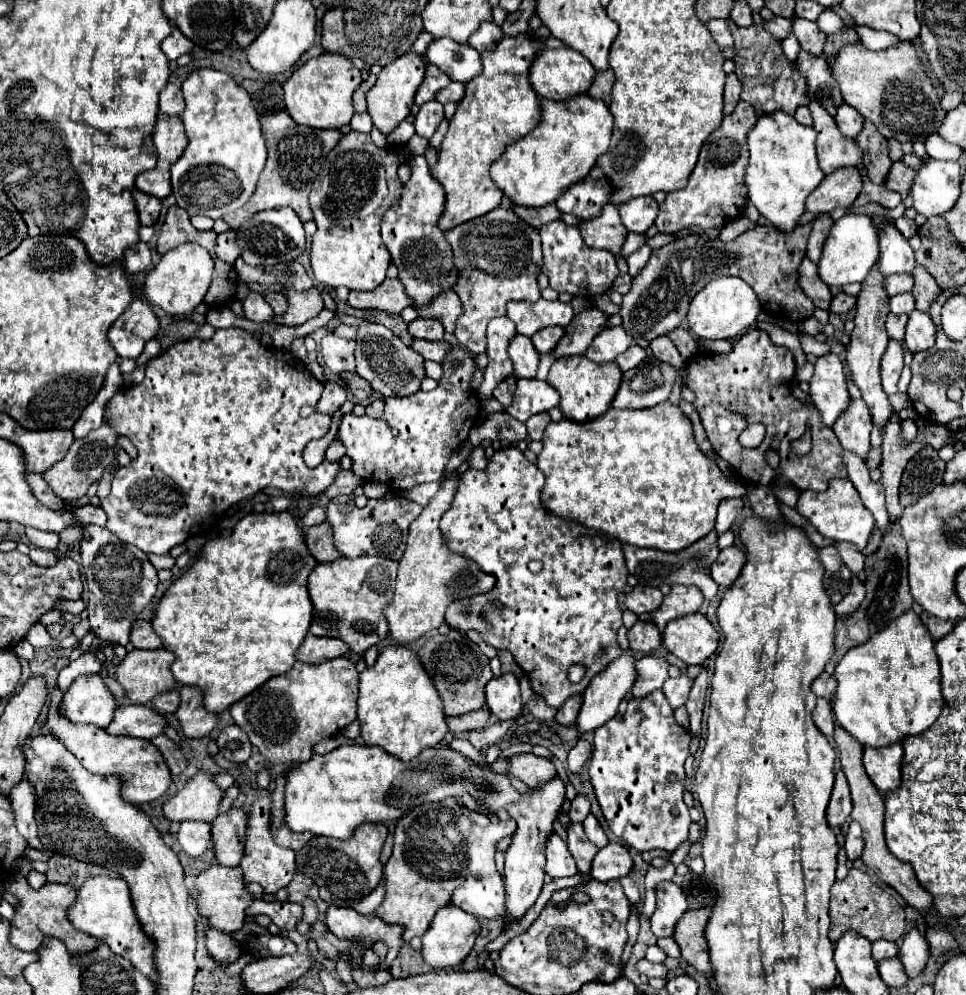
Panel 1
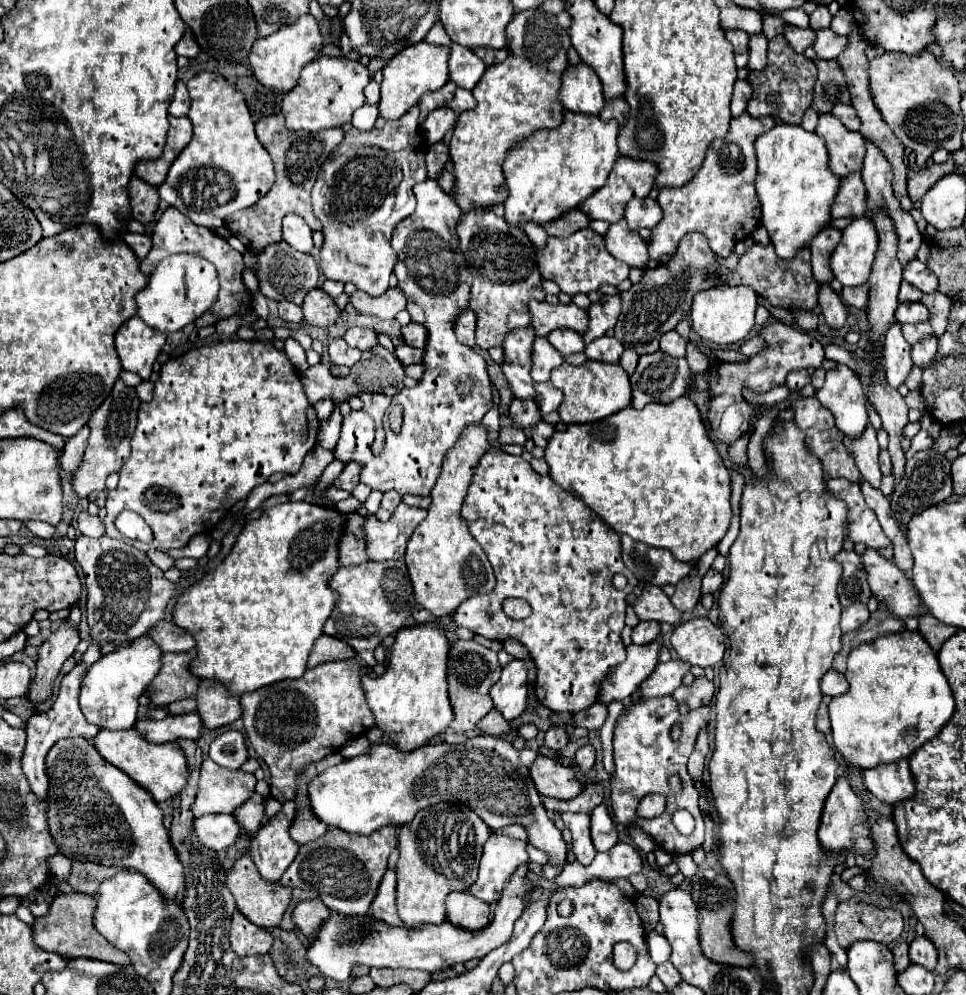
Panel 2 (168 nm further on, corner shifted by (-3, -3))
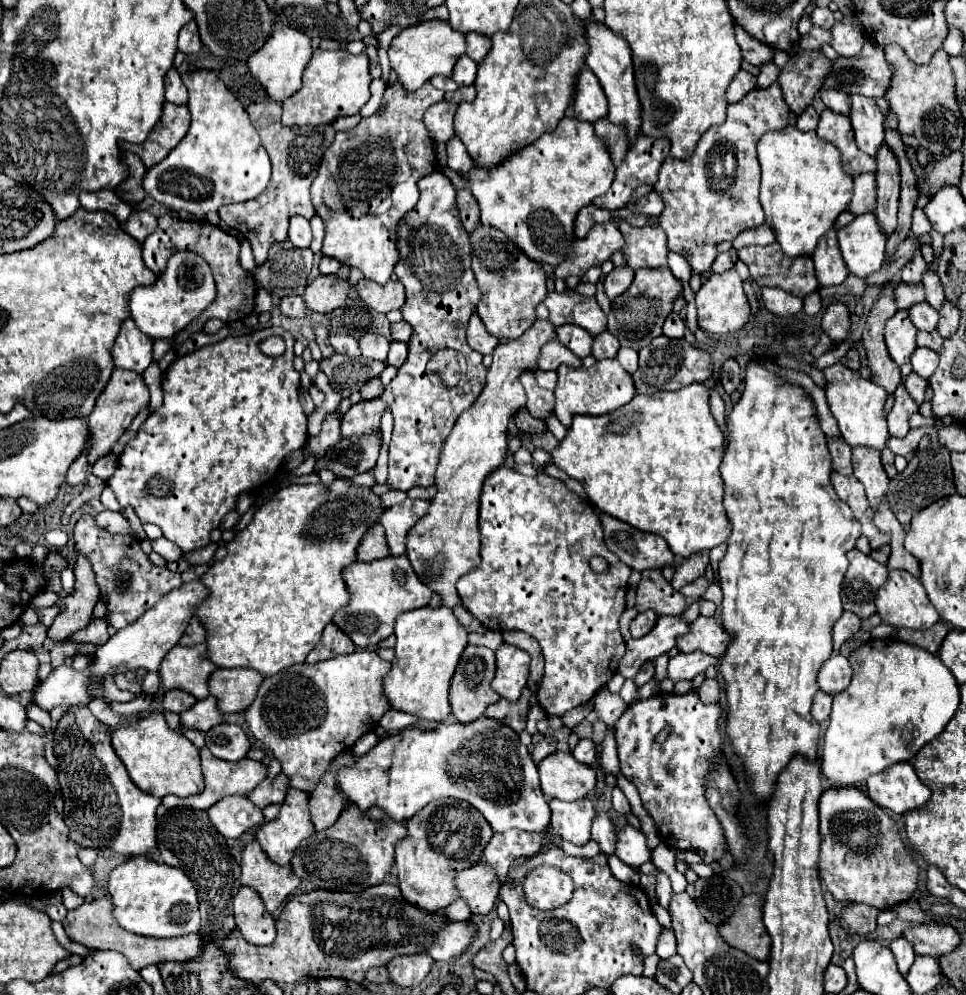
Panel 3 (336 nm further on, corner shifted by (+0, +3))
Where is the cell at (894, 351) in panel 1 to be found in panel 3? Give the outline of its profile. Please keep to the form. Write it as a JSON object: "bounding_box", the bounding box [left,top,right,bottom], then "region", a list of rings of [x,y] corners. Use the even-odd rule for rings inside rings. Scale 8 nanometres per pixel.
{"bounding_box":[885,310,917,366],"region":[[[897,310],[895,316],[885,324],[885,344],[897,366],[907,364],[911,352],[917,348],[915,334],[917,328],[911,324],[907,310]]]}

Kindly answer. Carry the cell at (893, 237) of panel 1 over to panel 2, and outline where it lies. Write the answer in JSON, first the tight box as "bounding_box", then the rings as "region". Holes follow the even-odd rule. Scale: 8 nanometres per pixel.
{"bounding_box":[904,260,938,294],"region":[[[912,260],[904,268],[904,280],[908,280],[912,286],[922,290],[924,294],[932,294],[932,292],[938,290],[938,278],[936,278],[936,274],[930,272],[926,268],[926,264],[922,264],[920,260]]]}

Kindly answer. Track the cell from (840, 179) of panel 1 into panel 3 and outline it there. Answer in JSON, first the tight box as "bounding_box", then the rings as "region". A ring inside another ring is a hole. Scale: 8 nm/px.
{"bounding_box":[849,172,877,216],"region":[[[865,172],[865,174],[859,174],[853,178],[853,184],[855,184],[855,190],[853,190],[853,200],[849,204],[849,212],[859,216],[859,214],[865,214],[865,212],[873,212],[873,200],[877,198],[875,194],[875,176]]]}

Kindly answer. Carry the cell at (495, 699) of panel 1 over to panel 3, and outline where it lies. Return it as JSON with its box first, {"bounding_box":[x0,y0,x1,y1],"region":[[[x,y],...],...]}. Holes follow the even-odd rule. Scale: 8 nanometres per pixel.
{"bounding_box":[491,644,529,702],"region":[[[503,644],[495,654],[497,654],[497,674],[491,682],[491,688],[501,698],[515,702],[521,696],[521,690],[527,686],[529,654],[507,644]]]}

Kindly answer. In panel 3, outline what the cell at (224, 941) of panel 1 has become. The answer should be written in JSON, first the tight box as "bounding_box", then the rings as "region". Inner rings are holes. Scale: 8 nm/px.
{"bounding_box":[233,886,277,946],"region":[[[243,886],[239,890],[239,894],[233,898],[233,912],[237,930],[249,944],[265,946],[271,944],[277,936],[273,916],[261,908],[261,900],[257,900],[257,892],[251,888]]]}

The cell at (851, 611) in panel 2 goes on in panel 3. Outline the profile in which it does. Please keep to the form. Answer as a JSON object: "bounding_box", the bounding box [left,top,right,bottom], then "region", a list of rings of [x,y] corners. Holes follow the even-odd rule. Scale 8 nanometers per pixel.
{"bounding_box":[833,612,861,652],"region":[[[843,612],[841,618],[835,622],[833,626],[833,648],[837,652],[837,648],[847,642],[857,630],[861,628],[861,618],[855,612]]]}

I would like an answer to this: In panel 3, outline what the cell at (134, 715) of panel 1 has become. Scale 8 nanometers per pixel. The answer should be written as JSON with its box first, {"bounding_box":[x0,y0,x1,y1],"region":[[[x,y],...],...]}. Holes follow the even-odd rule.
{"bounding_box":[179,696,221,732],"region":[[[213,696],[197,700],[193,704],[193,708],[189,708],[187,712],[181,712],[179,716],[181,716],[181,728],[183,730],[207,732],[209,728],[213,728],[221,722],[221,712],[217,710],[217,702]]]}

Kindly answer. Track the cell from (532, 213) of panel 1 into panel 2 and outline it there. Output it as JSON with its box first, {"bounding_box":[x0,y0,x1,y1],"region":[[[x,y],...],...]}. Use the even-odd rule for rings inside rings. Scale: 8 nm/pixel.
{"bounding_box":[546,210,590,238],"region":[[[572,210],[572,212],[564,214],[562,218],[558,218],[558,220],[550,222],[550,224],[546,226],[546,232],[548,232],[550,236],[566,238],[568,234],[574,234],[576,230],[586,228],[588,224],[590,224],[590,218],[588,218],[588,216],[584,216],[584,212],[582,212],[582,210]]]}

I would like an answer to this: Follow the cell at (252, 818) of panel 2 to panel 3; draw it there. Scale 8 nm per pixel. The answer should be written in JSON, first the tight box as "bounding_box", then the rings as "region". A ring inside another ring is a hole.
{"bounding_box":[247,776,289,808],"region":[[[285,776],[265,778],[253,792],[247,794],[247,800],[253,800],[257,808],[265,808],[267,804],[281,804],[287,794],[289,784],[285,784]]]}

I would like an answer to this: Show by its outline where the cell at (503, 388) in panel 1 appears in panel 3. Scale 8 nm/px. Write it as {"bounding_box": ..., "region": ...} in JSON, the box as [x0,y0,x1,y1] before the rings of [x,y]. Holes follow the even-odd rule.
{"bounding_box":[515,408,545,434],"region":[[[521,408],[519,414],[515,414],[515,424],[517,424],[517,428],[519,428],[521,432],[527,432],[527,434],[533,434],[533,432],[541,432],[541,430],[545,430],[543,420],[533,418],[533,416],[529,414],[527,408]]]}

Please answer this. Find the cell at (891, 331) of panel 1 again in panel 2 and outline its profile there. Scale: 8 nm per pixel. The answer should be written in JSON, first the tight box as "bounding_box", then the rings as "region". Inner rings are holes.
{"bounding_box":[902,322,934,344],"region":[[[928,322],[902,324],[902,332],[904,332],[904,338],[910,344],[916,344],[916,342],[922,342],[924,338],[928,338],[928,336],[934,336],[934,330],[932,330],[932,326]]]}

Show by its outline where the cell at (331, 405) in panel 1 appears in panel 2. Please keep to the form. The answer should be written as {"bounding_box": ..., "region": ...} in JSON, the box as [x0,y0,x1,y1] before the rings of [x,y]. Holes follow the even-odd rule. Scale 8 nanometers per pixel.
{"bounding_box":[314,400,334,420],"region":[[[320,400],[320,402],[314,404],[314,410],[316,410],[320,420],[326,420],[332,414],[332,410],[334,410],[334,402],[332,400]]]}

